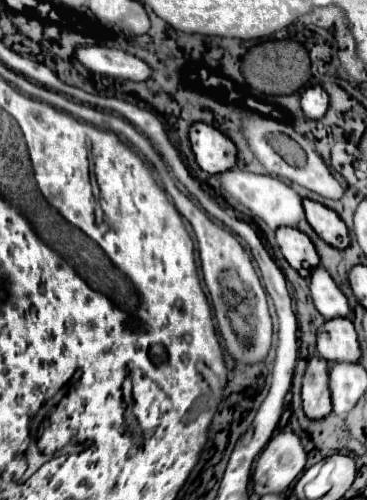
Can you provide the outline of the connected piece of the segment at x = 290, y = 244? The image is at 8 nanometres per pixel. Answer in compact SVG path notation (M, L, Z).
M279 228L277 230L277 242L281 246L285 260L303 278L309 278L311 270L315 270L319 266L319 254L317 254L313 242L303 232L299 232L297 228Z

